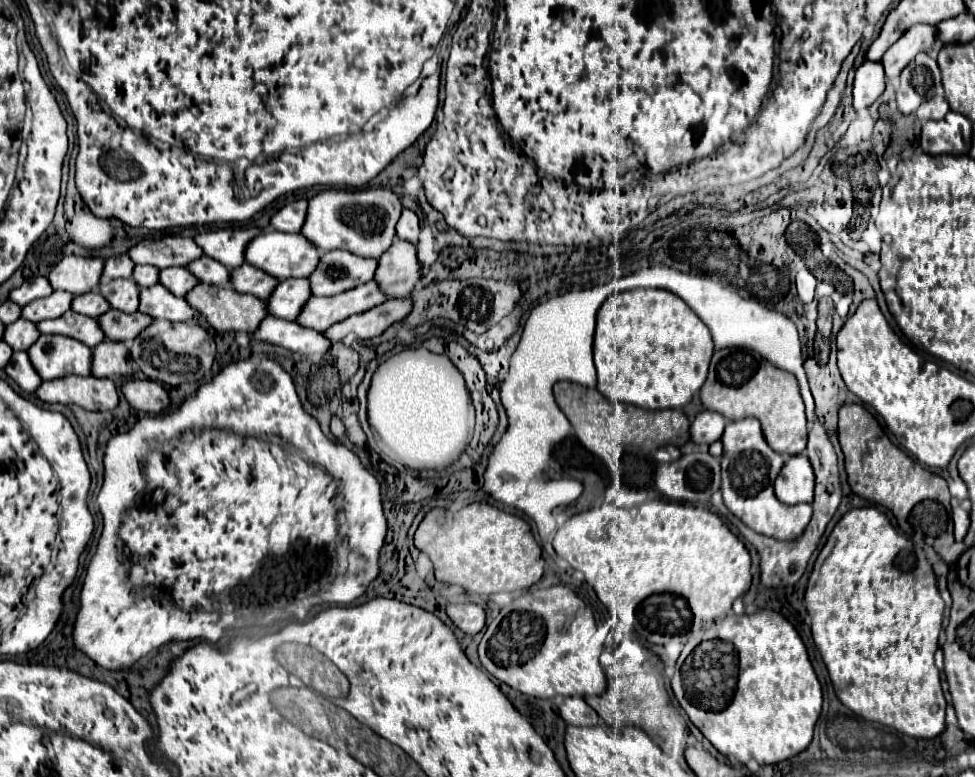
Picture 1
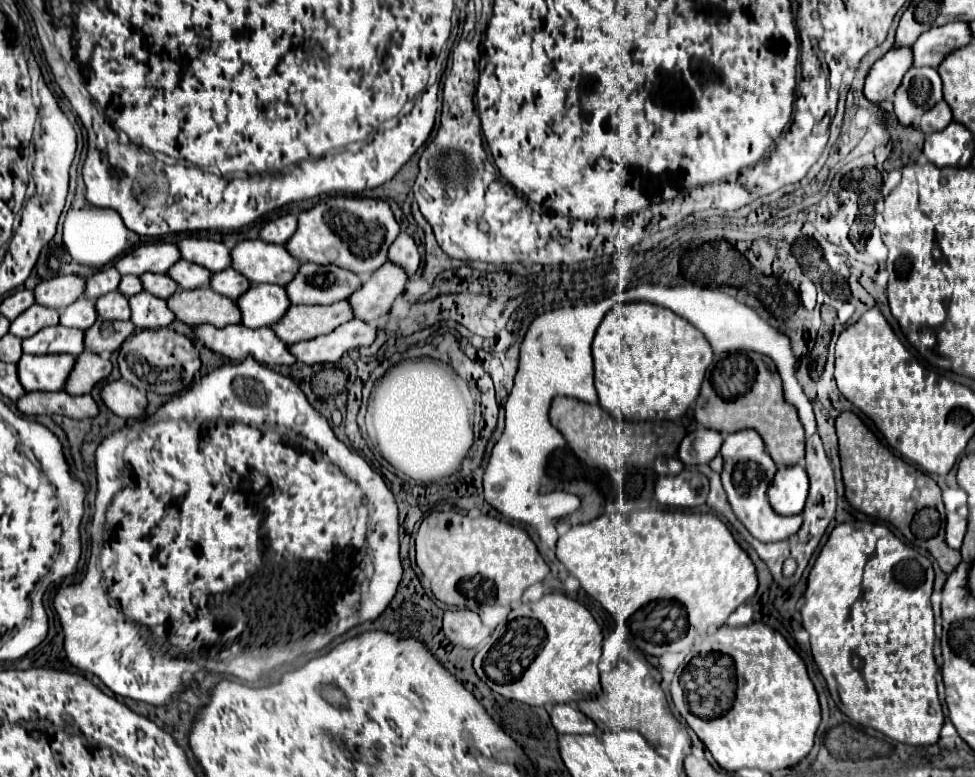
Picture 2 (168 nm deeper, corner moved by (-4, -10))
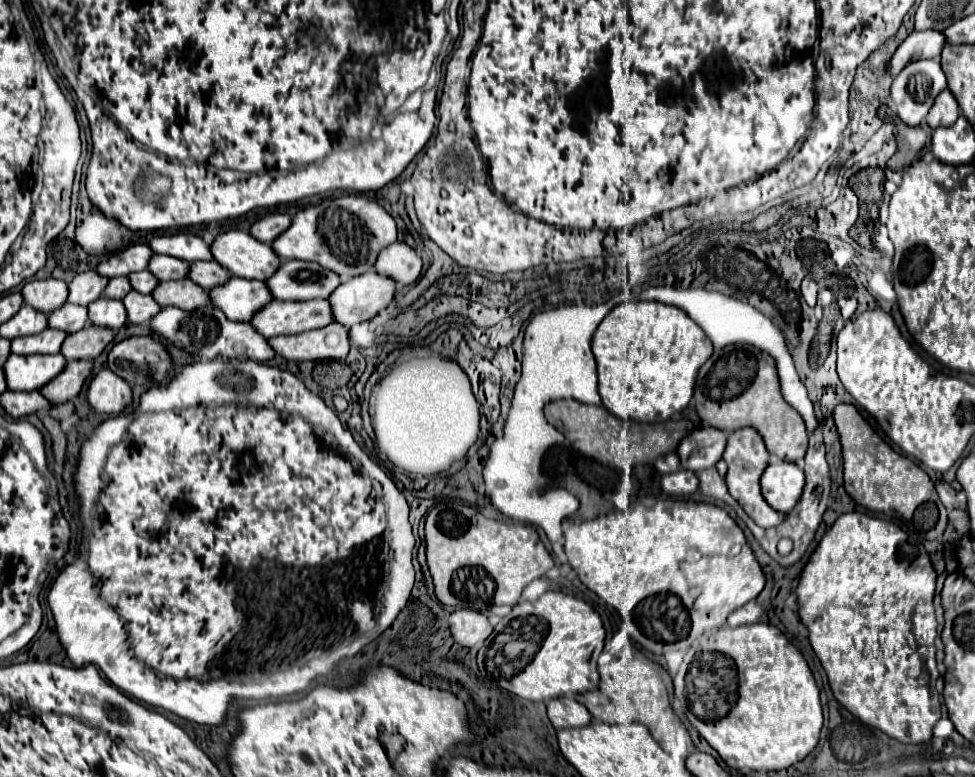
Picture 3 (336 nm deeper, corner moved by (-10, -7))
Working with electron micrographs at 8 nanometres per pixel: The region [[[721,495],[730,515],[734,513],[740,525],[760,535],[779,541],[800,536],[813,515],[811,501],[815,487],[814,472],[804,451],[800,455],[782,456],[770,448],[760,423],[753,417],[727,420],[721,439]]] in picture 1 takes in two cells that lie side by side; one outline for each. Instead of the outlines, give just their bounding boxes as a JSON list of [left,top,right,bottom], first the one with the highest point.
[[721,417,813,541],[773,451,815,504]]

